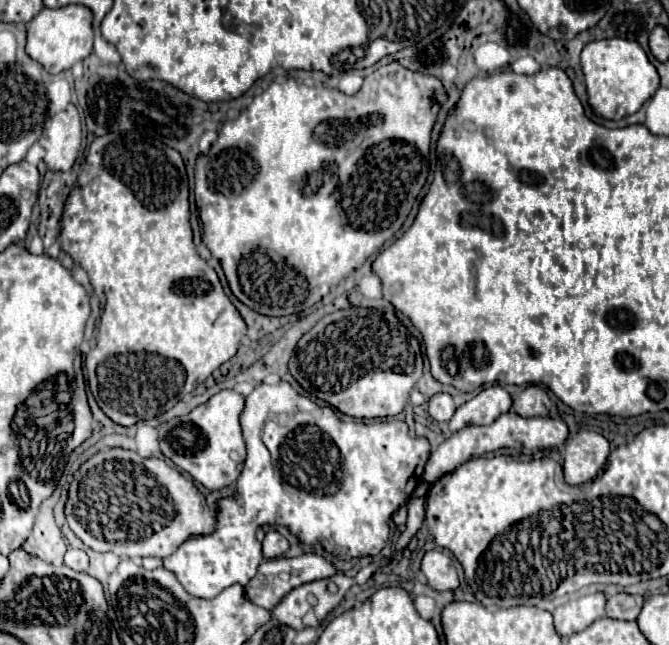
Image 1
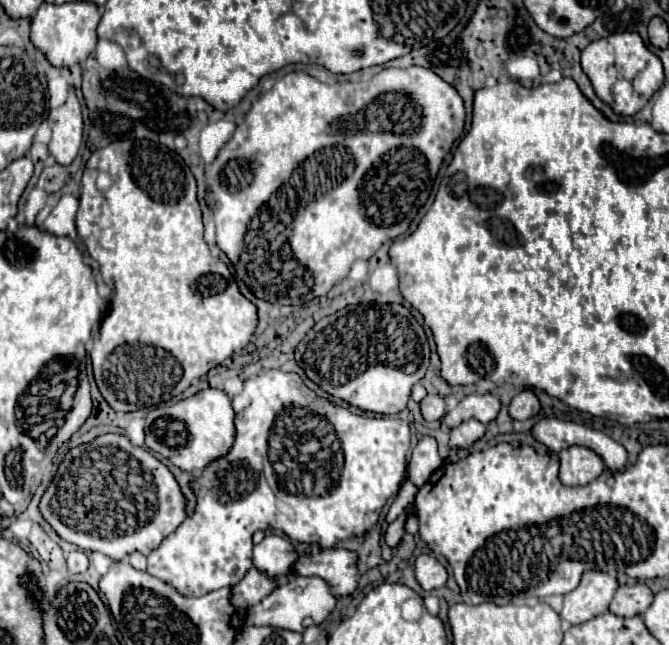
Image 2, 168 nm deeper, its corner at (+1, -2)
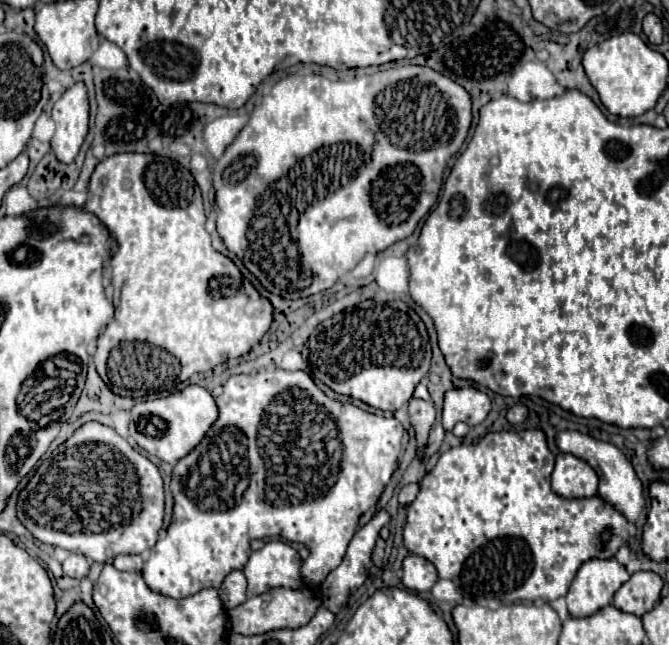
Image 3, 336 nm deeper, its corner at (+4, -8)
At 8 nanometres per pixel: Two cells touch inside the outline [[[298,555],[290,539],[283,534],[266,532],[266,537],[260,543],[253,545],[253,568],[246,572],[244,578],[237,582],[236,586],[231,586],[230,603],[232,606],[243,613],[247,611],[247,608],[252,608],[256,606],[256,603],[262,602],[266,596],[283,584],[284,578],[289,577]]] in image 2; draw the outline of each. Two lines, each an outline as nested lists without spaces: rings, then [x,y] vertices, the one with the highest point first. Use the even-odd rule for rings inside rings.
[[[266,532],[266,537],[253,545],[253,567],[271,578],[287,578],[298,555],[290,539]]]
[[[255,567],[250,568],[236,586],[231,586],[230,603],[243,613],[247,608],[262,602],[266,596],[272,594],[273,590],[281,586],[283,581],[284,578],[271,578]]]

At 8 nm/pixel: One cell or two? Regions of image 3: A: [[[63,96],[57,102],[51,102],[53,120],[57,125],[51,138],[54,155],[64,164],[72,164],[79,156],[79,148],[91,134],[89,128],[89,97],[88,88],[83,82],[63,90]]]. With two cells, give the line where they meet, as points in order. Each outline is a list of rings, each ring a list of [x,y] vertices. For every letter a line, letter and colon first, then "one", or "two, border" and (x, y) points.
A: one

